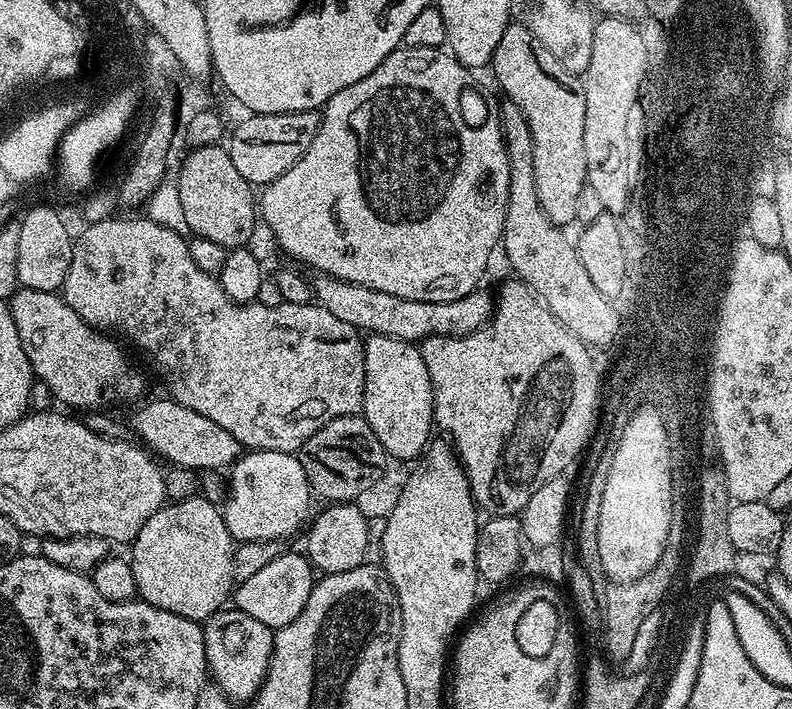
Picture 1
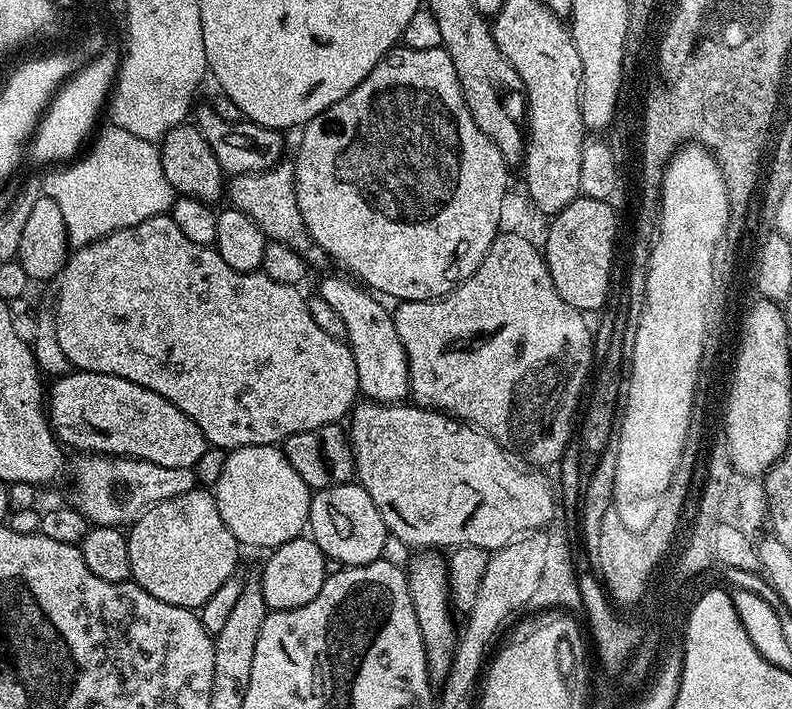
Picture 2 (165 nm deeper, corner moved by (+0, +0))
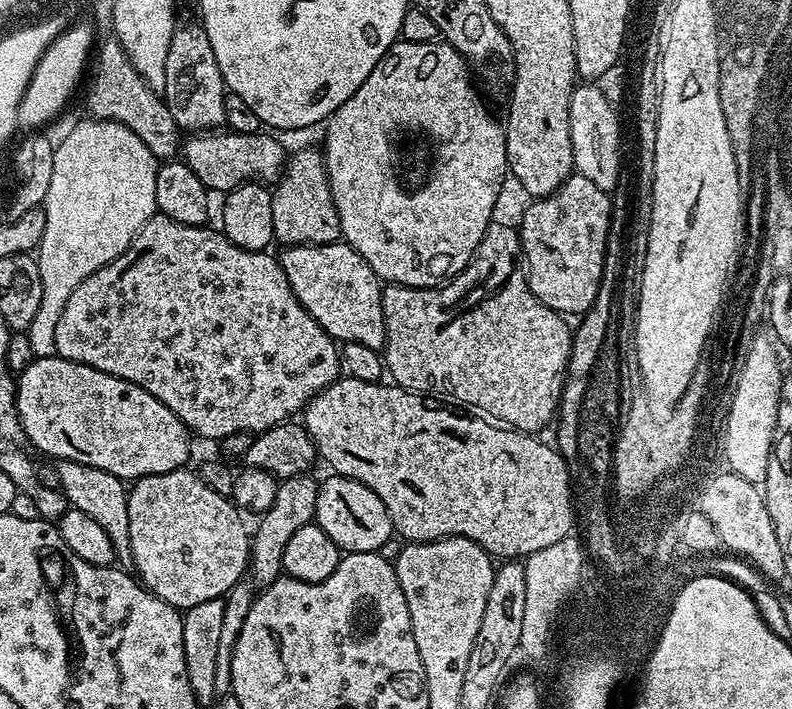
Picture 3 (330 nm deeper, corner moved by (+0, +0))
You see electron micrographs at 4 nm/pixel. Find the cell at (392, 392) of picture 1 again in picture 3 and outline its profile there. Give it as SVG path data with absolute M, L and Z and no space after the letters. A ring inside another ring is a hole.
M343 242L334 244L294 244L283 249L278 259L286 278L290 282L290 290L298 298L298 302L312 315L314 322L322 326L337 341L349 344L362 342L362 346L383 349L386 342L386 322L382 314L382 281L370 270L366 258L358 254L352 247Z

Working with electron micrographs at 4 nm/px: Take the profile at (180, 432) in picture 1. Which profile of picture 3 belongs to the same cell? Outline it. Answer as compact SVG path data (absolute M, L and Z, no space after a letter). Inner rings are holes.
M42 356L31 361L24 373L16 380L16 412L20 416L23 435L48 458L56 456L57 461L69 460L98 470L114 474L119 480L135 482L150 474L166 474L185 467L189 462L192 444L188 427L154 394L142 390L134 382L114 378L94 366L79 364L61 356Z

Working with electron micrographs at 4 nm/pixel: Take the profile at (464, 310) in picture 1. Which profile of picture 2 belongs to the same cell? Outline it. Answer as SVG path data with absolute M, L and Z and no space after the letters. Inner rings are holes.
M281 159L273 168L261 172L232 176L226 184L226 200L231 207L245 212L264 231L269 241L295 248L308 263L309 269L316 270L330 264L328 253L312 243L308 231L304 228L296 197L296 166L291 159Z

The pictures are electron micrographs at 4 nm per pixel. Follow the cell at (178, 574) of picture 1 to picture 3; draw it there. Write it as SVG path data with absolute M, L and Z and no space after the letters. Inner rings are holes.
M182 467L166 474L150 474L128 488L131 565L135 575L145 588L177 610L224 598L249 571L250 528L240 517L241 509L229 497L210 490L210 486L200 480L199 471L188 471Z

